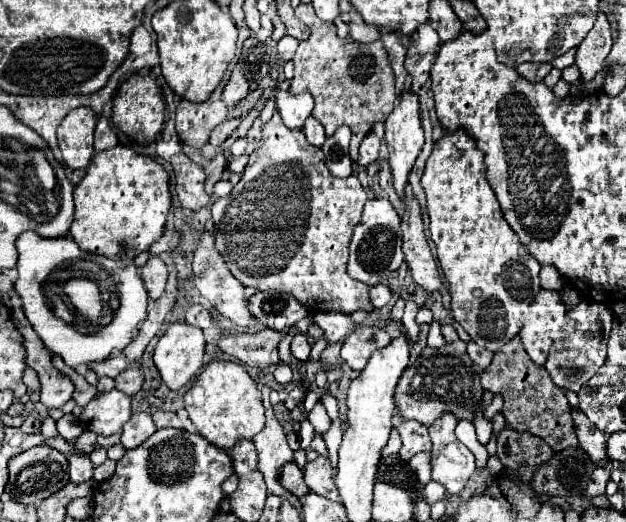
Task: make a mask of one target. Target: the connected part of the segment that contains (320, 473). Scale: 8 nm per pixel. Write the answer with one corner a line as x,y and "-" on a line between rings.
317,456
315,462
307,462
303,474
305,474
305,482
307,482
311,492
339,502
339,492
337,492
337,488
333,484
333,478
331,478
329,458

